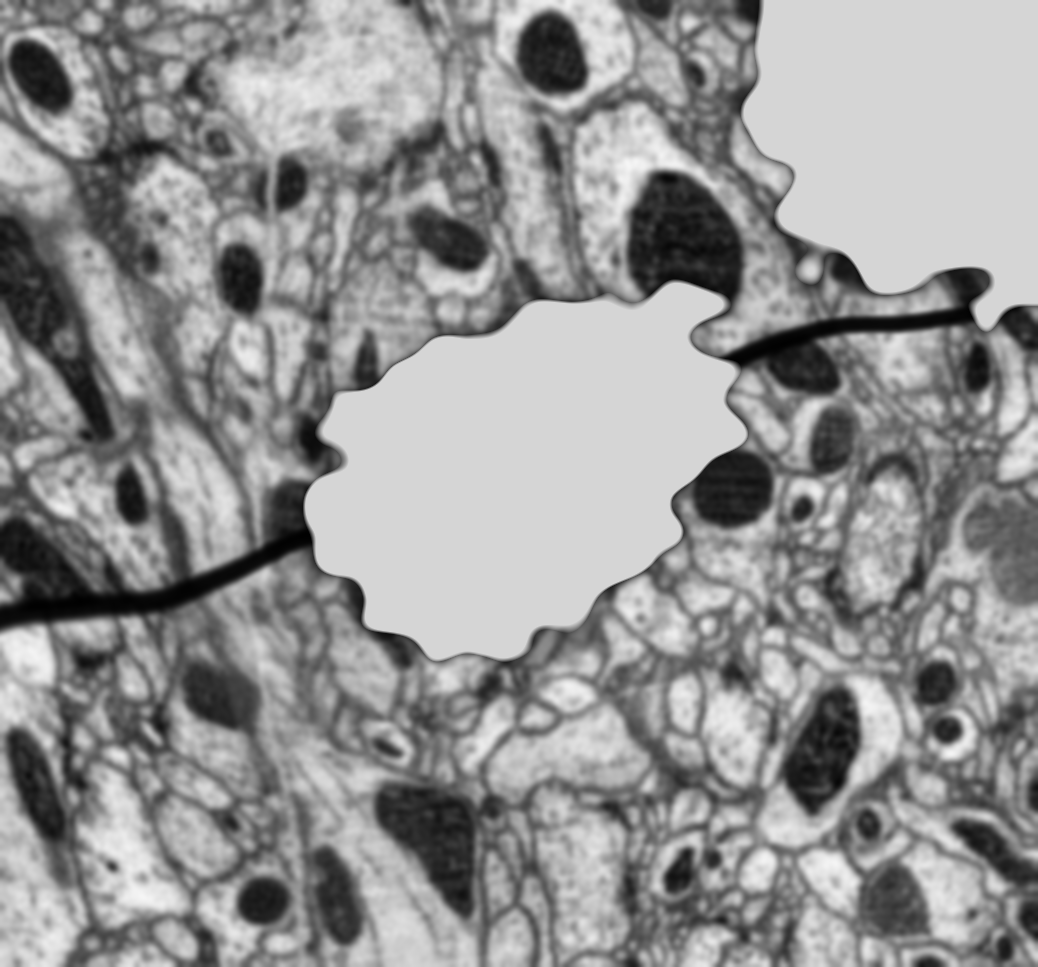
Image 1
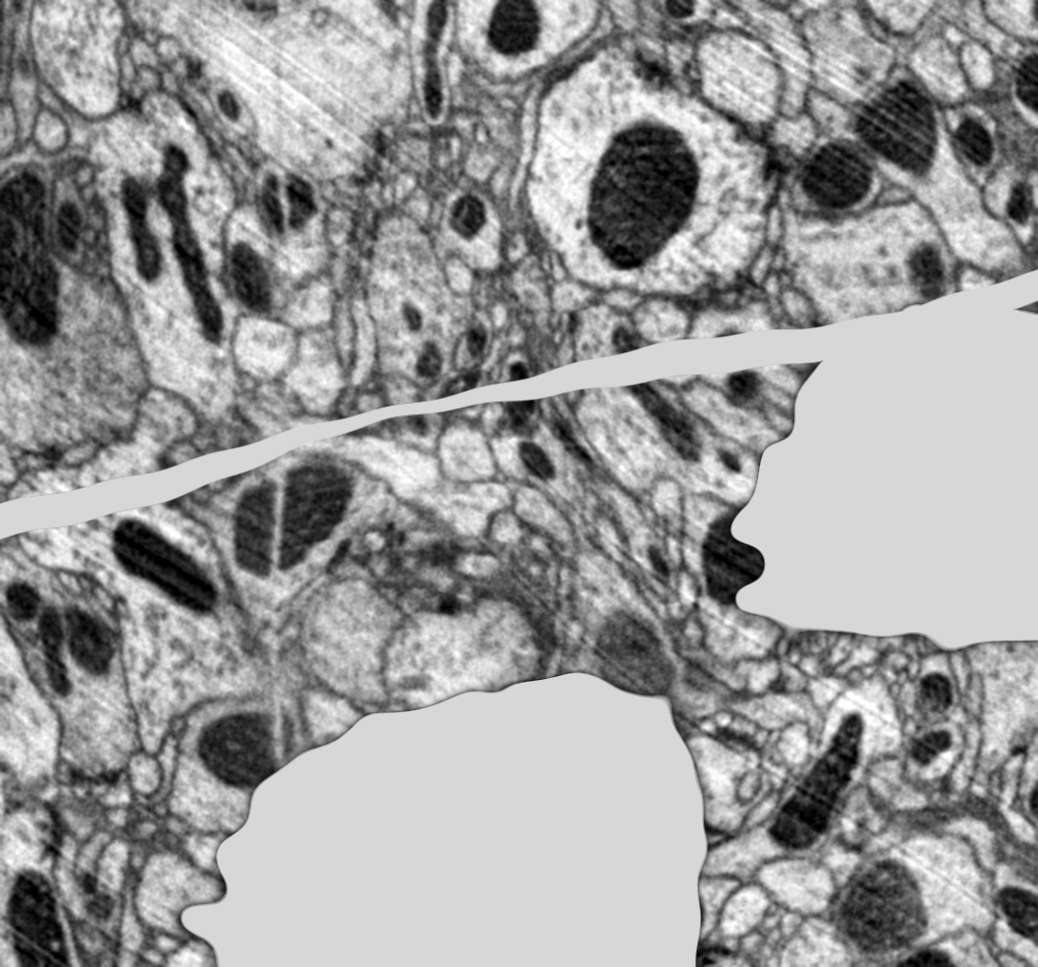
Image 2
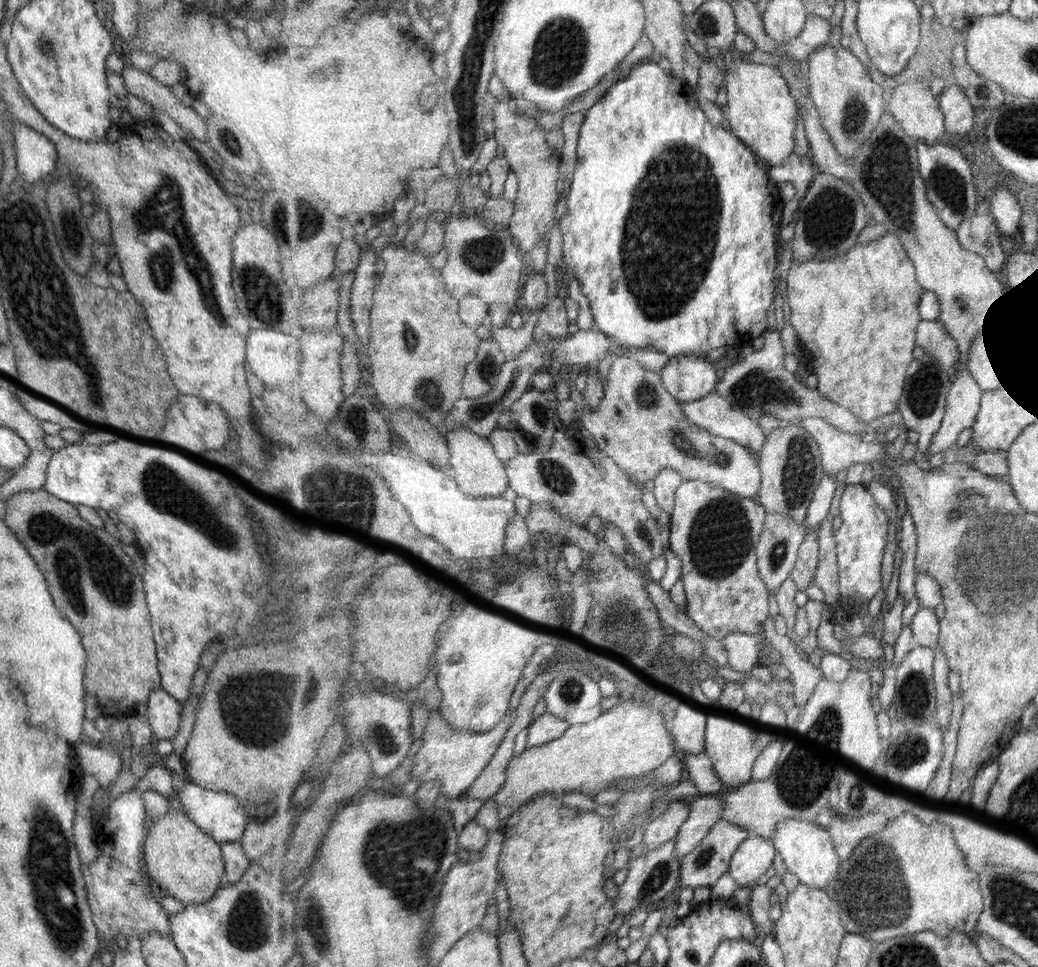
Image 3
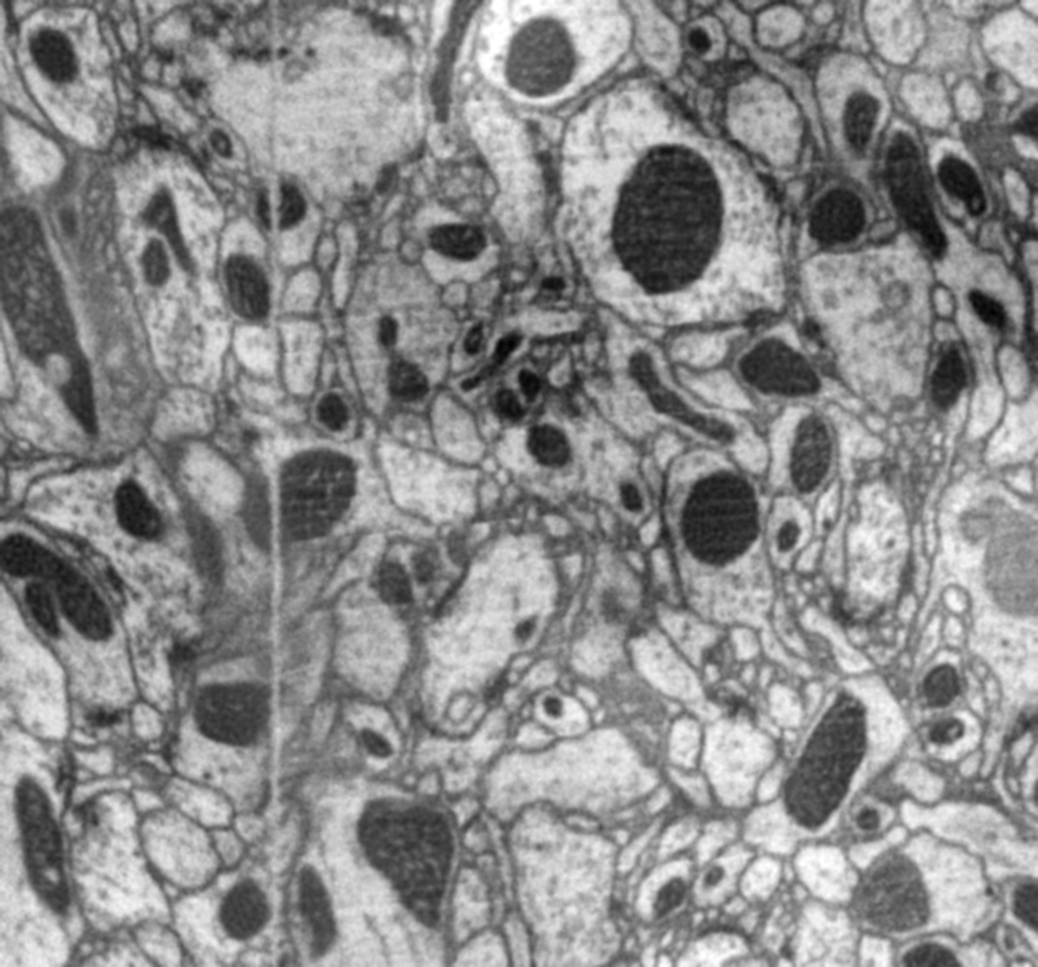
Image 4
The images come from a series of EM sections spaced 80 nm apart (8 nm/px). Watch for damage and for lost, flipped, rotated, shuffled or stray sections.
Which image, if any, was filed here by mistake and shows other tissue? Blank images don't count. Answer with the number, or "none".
none

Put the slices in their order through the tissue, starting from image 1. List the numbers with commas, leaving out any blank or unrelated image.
1, 4, 3, 2

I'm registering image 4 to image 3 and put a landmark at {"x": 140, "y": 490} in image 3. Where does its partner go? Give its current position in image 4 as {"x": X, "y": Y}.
{"x": 112, "y": 514}

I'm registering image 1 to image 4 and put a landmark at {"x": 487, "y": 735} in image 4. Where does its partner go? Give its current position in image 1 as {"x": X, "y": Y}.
{"x": 487, "y": 729}

